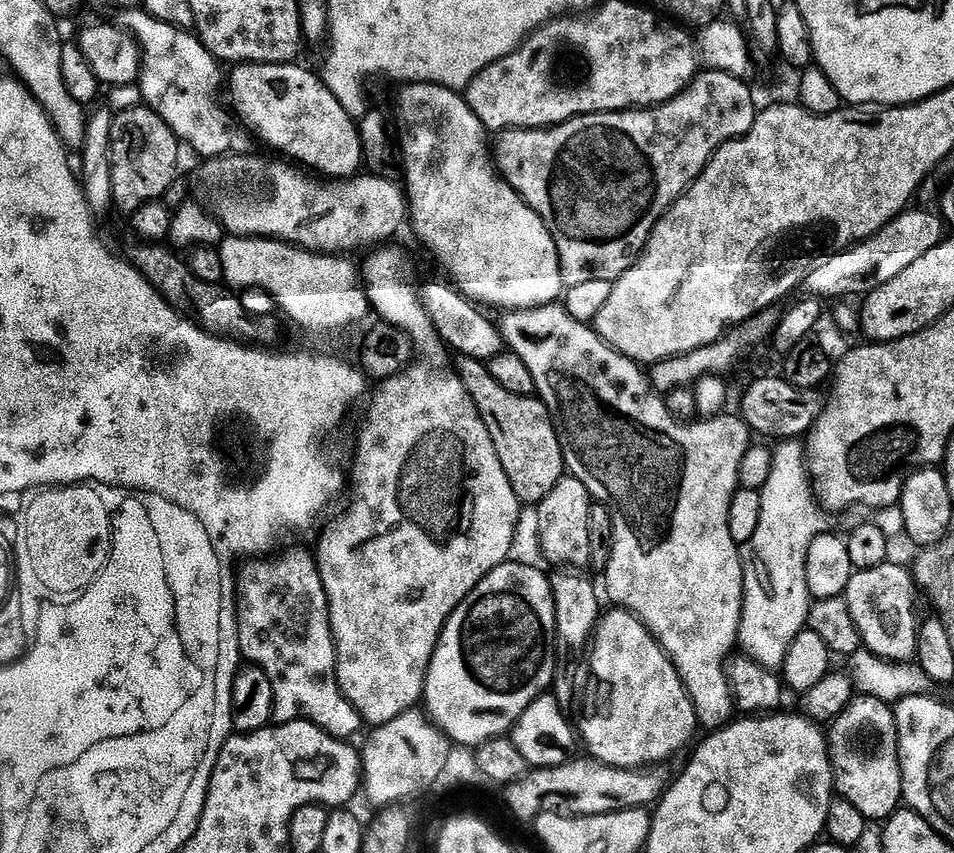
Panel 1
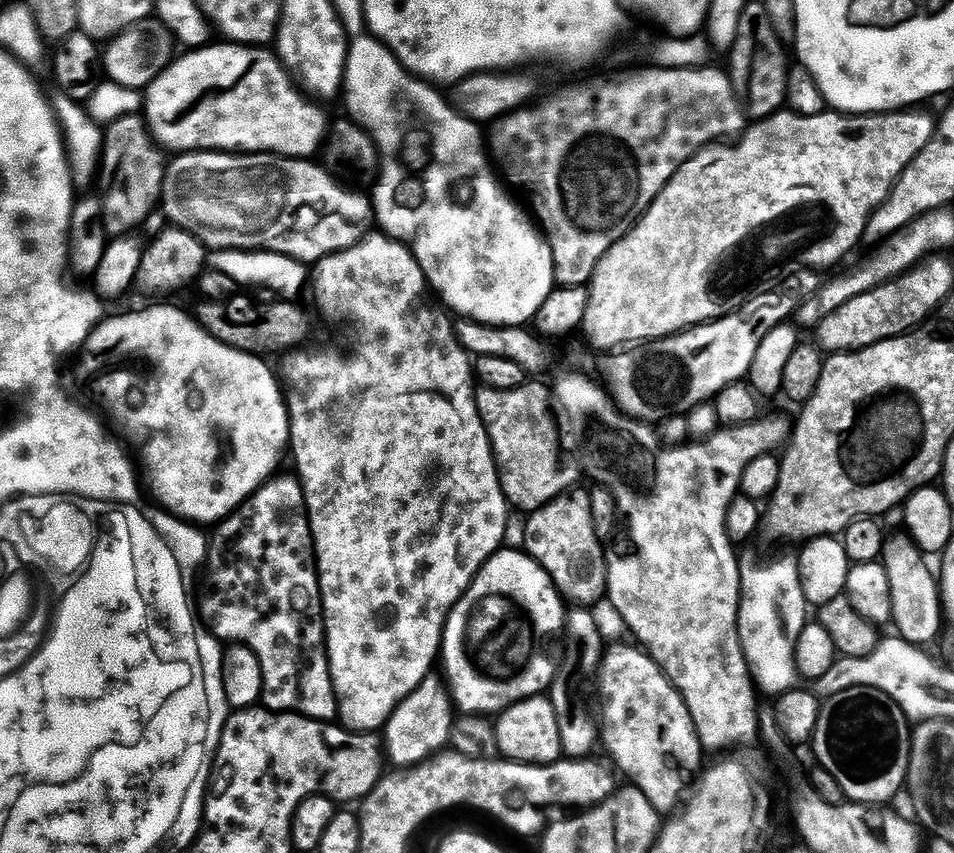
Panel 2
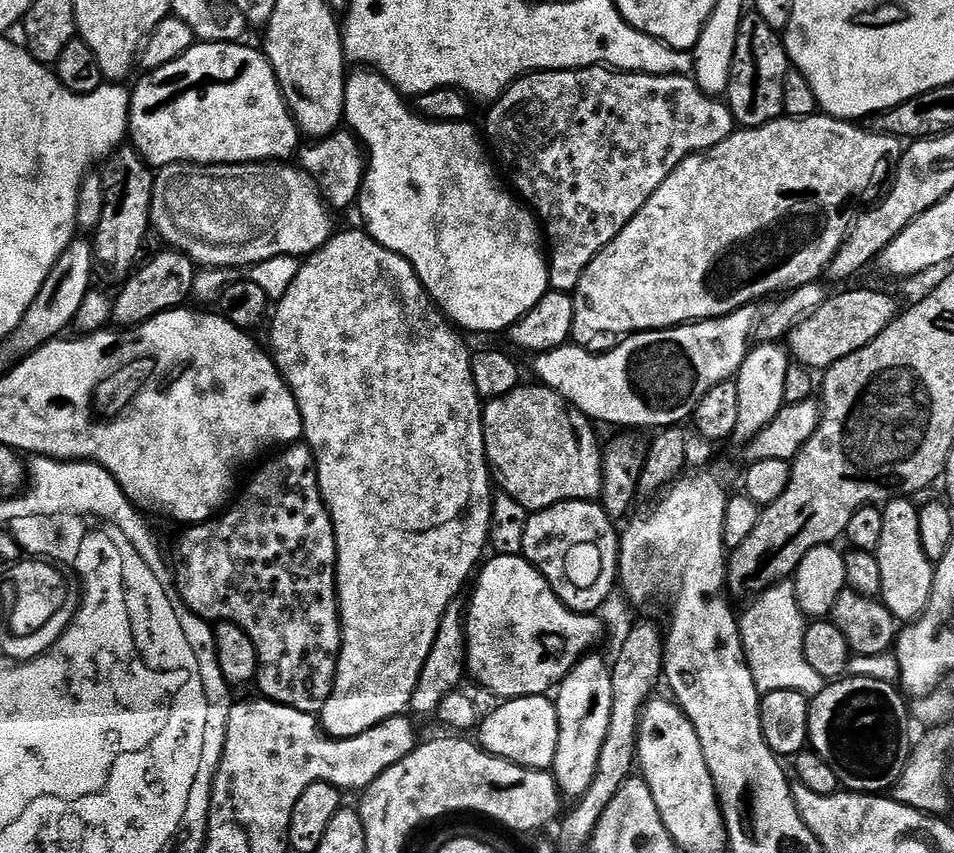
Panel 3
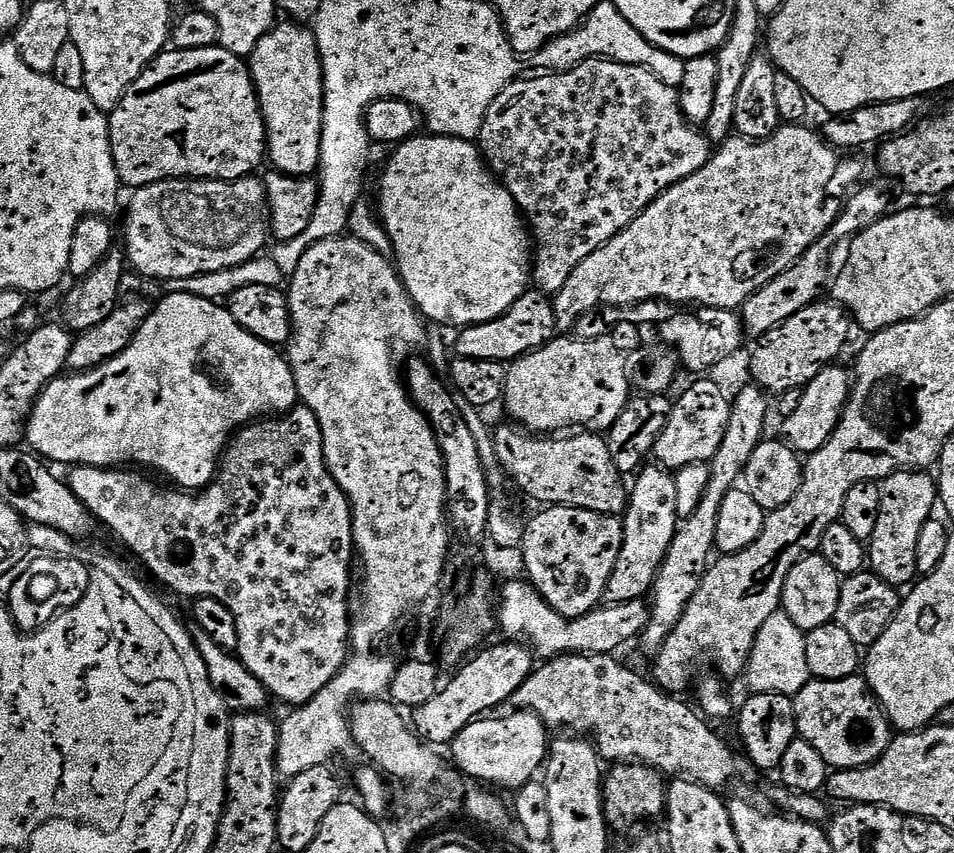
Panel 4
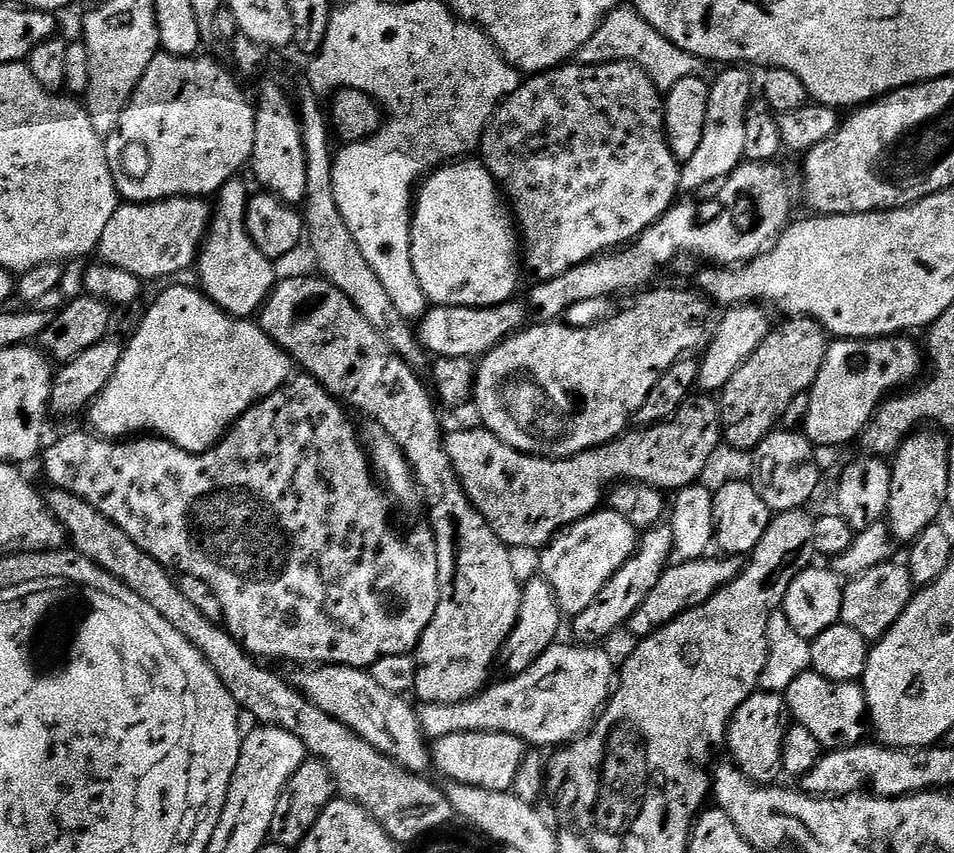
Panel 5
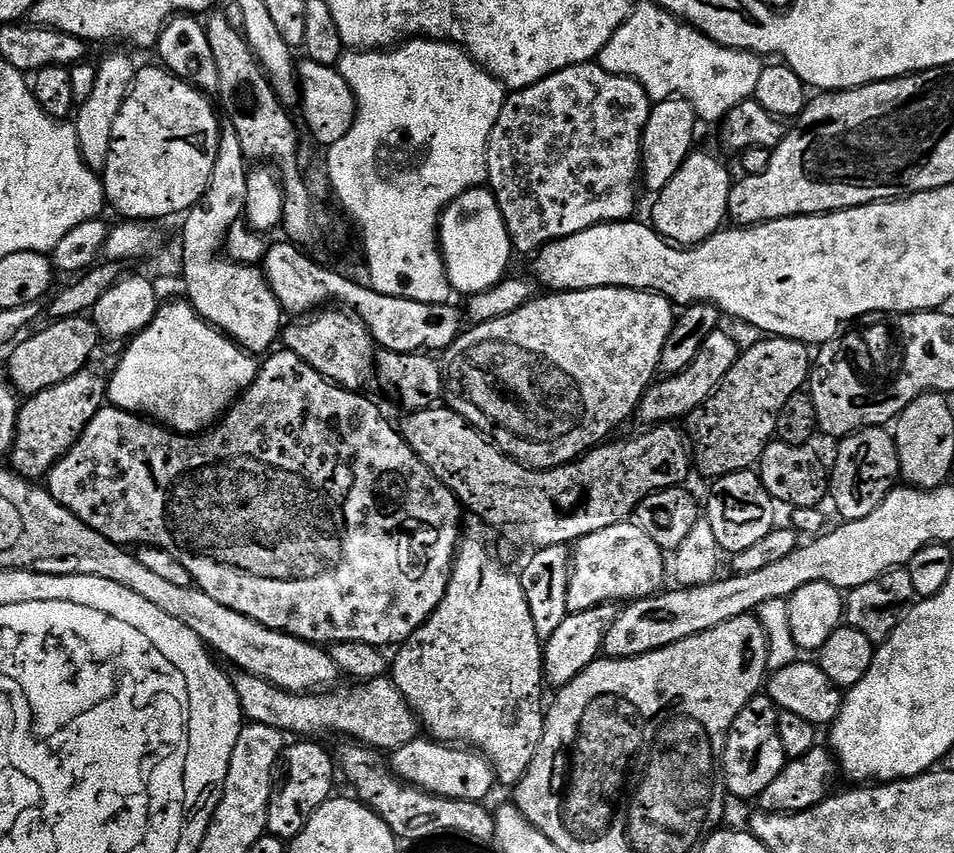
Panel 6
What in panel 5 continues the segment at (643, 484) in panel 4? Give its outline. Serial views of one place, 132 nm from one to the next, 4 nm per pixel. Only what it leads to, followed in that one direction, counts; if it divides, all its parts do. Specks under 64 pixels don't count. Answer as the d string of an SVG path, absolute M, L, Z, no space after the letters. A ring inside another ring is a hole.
M657 526L647 529L639 537L635 554L613 574L610 582L598 594L598 598L594 598L594 602L571 621L572 632L577 636L575 639L584 646L600 646L605 643L603 640L607 636L614 635L619 628L623 629L634 610L638 610L638 606L642 606L654 586L658 586L658 578L662 578L673 556L671 527Z

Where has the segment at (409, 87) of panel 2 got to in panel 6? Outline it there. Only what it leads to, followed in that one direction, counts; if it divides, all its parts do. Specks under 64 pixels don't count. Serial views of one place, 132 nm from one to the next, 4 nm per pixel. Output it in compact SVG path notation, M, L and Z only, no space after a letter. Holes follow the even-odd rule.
M481 186L466 190L455 202L444 209L440 217L440 253L444 256L444 269L448 281L452 284L453 293L461 297L477 296L479 292L490 290L499 280L509 275L508 263L514 257L512 239L508 233L506 222L502 218L502 210L498 206L496 196L487 187Z

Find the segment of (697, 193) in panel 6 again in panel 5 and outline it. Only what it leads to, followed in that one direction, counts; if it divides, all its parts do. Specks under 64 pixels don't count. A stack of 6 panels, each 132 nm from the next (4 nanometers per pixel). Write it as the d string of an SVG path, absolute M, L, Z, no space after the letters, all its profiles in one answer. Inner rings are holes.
M728 66L721 72L724 73L711 83L708 90L702 142L698 142L698 150L694 150L694 155L683 161L680 170L680 190L684 194L696 194L699 188L711 189L719 185L739 164L745 163L746 118L753 103L752 76L748 73L751 71L744 66Z

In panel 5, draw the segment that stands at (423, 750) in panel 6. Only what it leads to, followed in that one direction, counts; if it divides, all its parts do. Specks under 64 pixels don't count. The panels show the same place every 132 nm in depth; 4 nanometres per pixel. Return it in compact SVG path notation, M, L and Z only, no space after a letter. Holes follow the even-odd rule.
M450 734L430 744L431 767L437 768L445 776L445 781L485 788L488 792L511 792L525 755L524 741L510 734Z

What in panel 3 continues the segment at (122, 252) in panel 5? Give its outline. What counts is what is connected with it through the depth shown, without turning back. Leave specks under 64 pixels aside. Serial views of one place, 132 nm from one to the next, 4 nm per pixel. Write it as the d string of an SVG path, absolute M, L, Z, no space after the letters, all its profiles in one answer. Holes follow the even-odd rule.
M288 162L163 165L154 176L151 231L157 232L169 249L189 256L201 269L248 270L279 256L307 257L334 235L333 213L322 202L312 177L292 166Z

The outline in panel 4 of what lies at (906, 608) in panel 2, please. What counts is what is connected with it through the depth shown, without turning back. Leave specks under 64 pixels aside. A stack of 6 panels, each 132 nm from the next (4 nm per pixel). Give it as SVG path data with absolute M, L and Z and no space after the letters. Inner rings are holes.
M901 470L886 477L880 484L878 526L874 526L866 556L871 571L897 586L911 585L917 579L918 534L922 534L922 526L933 519L935 512L932 511L938 508L938 484L928 475L924 470Z

